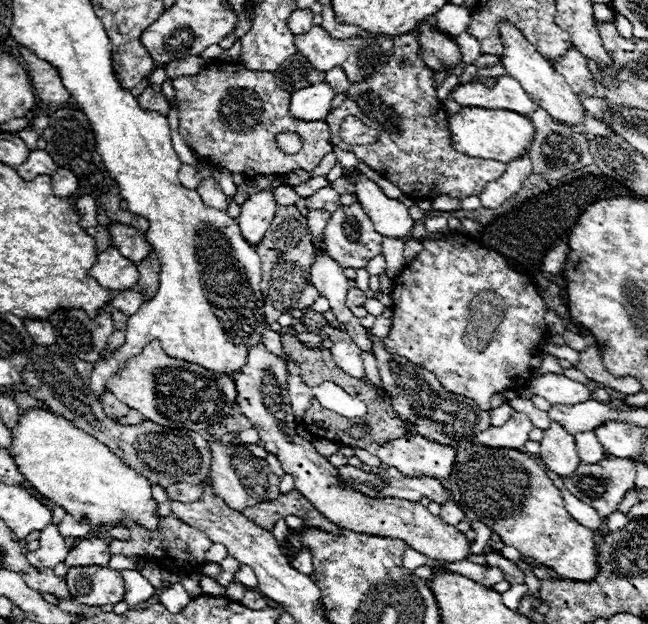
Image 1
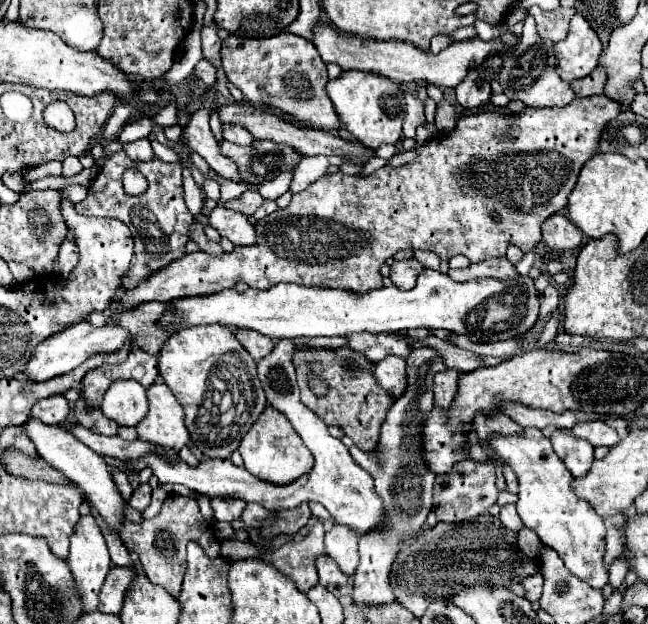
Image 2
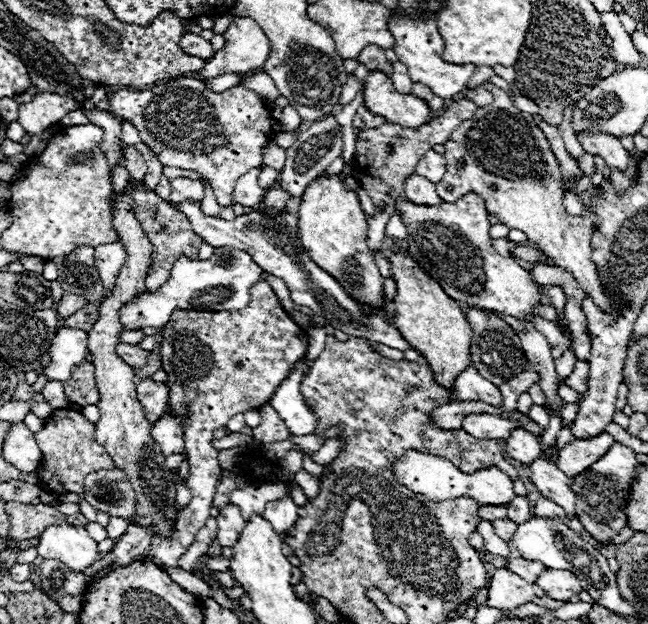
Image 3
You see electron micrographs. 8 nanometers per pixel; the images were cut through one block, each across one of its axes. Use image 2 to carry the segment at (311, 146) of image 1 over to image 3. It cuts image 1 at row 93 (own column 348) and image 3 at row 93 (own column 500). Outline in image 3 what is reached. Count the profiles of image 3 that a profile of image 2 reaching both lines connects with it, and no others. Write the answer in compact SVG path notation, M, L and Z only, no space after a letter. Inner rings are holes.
M172 78L150 90L118 90L110 98L110 112L134 124L142 142L164 166L204 174L220 206L234 204L234 182L262 164L262 150L272 132L268 106L254 90L234 86L226 92L212 92L204 80L196 78ZM212 112L218 124L212 124Z

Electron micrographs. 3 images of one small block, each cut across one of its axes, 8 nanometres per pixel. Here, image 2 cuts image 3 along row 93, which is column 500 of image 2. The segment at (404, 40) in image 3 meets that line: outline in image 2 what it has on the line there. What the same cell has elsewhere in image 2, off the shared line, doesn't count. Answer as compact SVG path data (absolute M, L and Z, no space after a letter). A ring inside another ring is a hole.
M524 428L520 434L512 436L502 436L502 434L490 436L488 448L504 464L508 464L518 478L516 510L522 522L530 530L538 532L538 536L546 546L554 548L560 554L560 558L564 560L568 570L574 572L574 576L578 576L592 588L598 590L604 588L608 584L608 572L602 566L602 556L606 548L604 520L602 516L596 514L596 510L590 506L588 500L576 496L572 488L574 476L556 456L550 440L538 428Z

